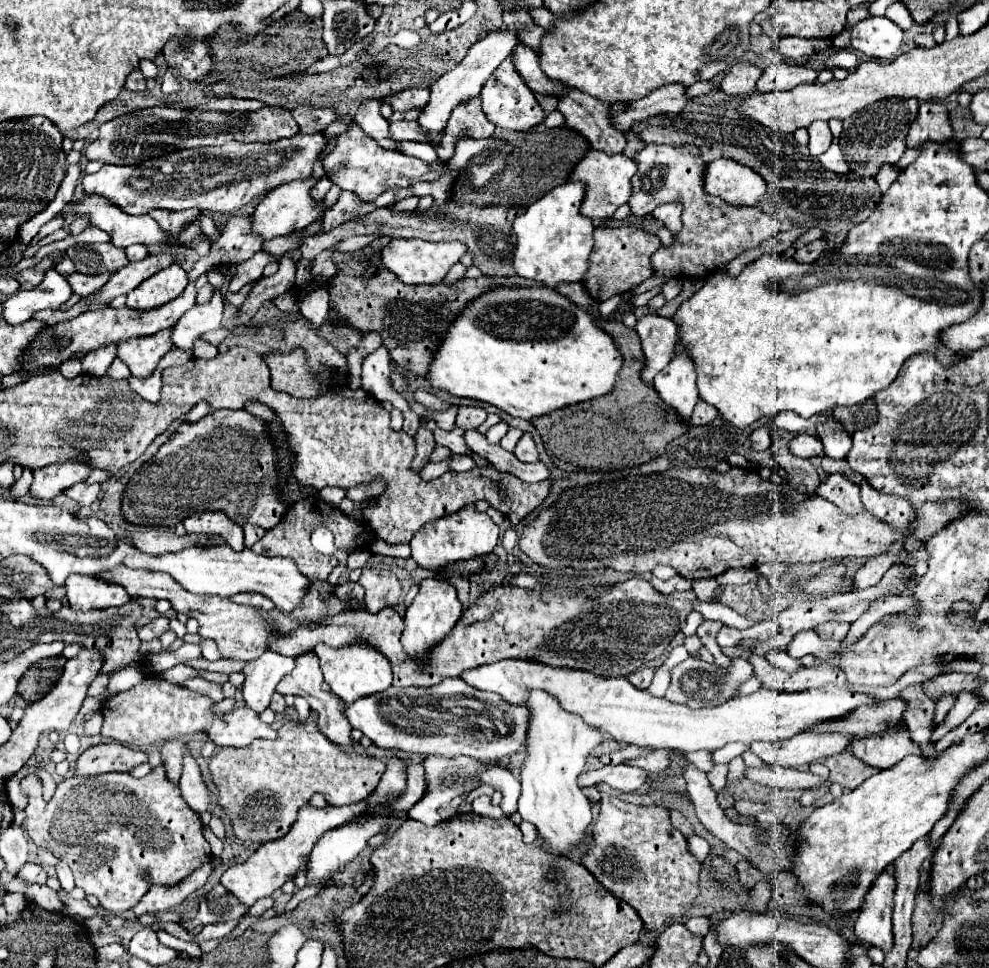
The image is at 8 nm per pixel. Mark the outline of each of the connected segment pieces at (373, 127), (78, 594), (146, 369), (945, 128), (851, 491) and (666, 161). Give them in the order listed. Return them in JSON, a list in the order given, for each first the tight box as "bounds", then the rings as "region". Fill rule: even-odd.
[{"bounds":[355,99,399,151],"region":[[[365,99],[365,103],[359,107],[359,111],[355,115],[355,123],[359,123],[361,129],[369,137],[373,137],[383,149],[399,151],[399,145],[389,137],[389,123],[381,117],[379,107],[381,107],[381,101]]]},{"bounds":[65,575,129,611],"region":[[[69,575],[65,589],[67,601],[75,611],[121,607],[129,601],[129,595],[121,585],[105,583],[89,575]]]},{"bounds":[117,329,173,377],"region":[[[165,329],[153,337],[123,341],[117,347],[117,357],[131,369],[133,377],[151,377],[161,357],[173,349],[171,333],[171,329]]]},{"bounds":[907,101,953,147],"region":[[[923,101],[917,113],[917,119],[911,123],[907,135],[907,147],[919,147],[931,137],[939,137],[939,143],[945,143],[953,137],[949,113],[939,101]]]},{"bounds":[815,473,863,515],"region":[[[841,473],[827,475],[819,483],[819,487],[817,487],[815,493],[821,495],[823,499],[835,503],[847,515],[863,511],[863,503],[861,503],[861,497],[859,497],[859,485],[851,483]]]},{"bounds":[629,145,781,277],"region":[[[645,145],[641,151],[635,153],[633,161],[637,163],[637,173],[633,175],[633,197],[629,199],[631,215],[647,215],[651,213],[657,205],[661,203],[671,203],[671,201],[681,201],[683,203],[683,231],[679,233],[679,241],[675,241],[671,247],[661,247],[651,259],[653,259],[653,269],[655,275],[669,275],[669,277],[707,277],[713,271],[719,269],[719,265],[729,263],[735,259],[739,253],[757,247],[759,243],[775,237],[781,229],[781,223],[777,217],[763,213],[759,207],[737,207],[721,201],[719,197],[711,197],[703,191],[703,173],[705,173],[705,163],[699,157],[699,149],[685,145],[683,149],[675,149],[669,145]]]}]

